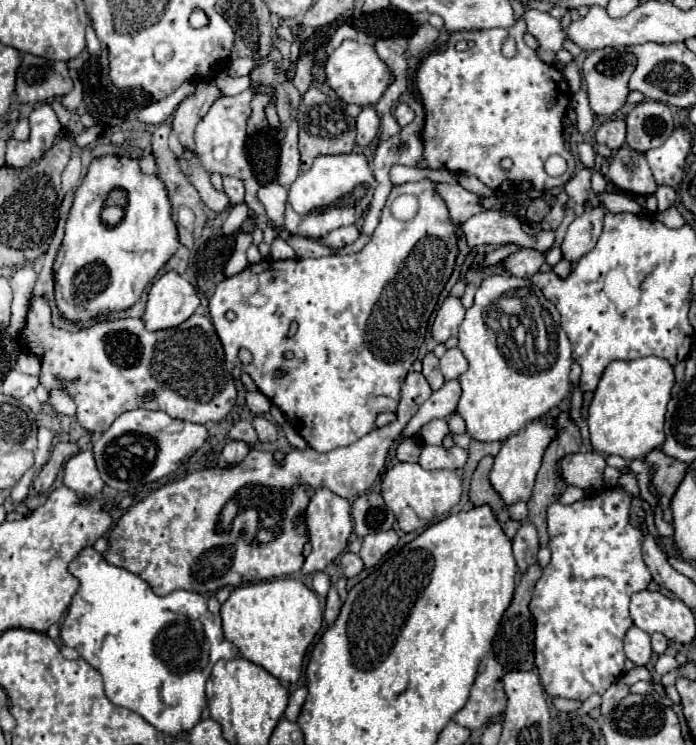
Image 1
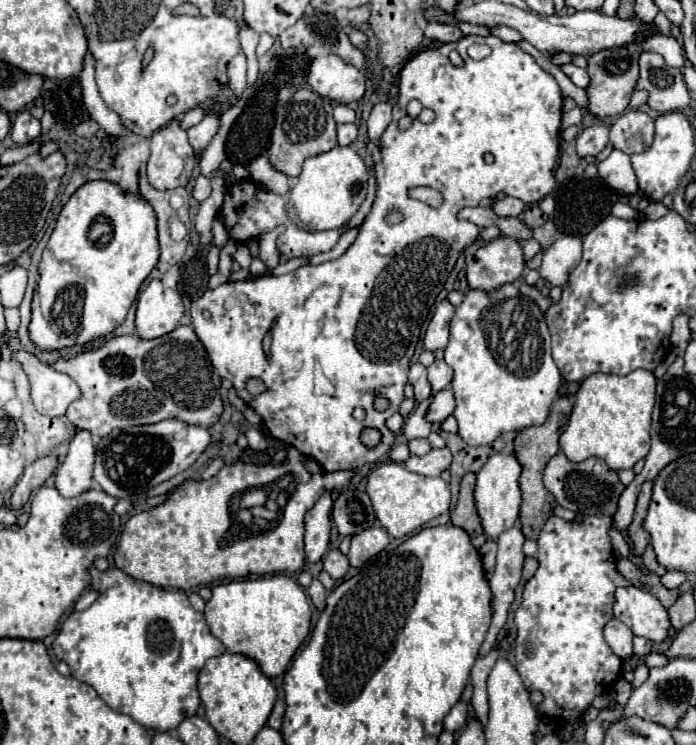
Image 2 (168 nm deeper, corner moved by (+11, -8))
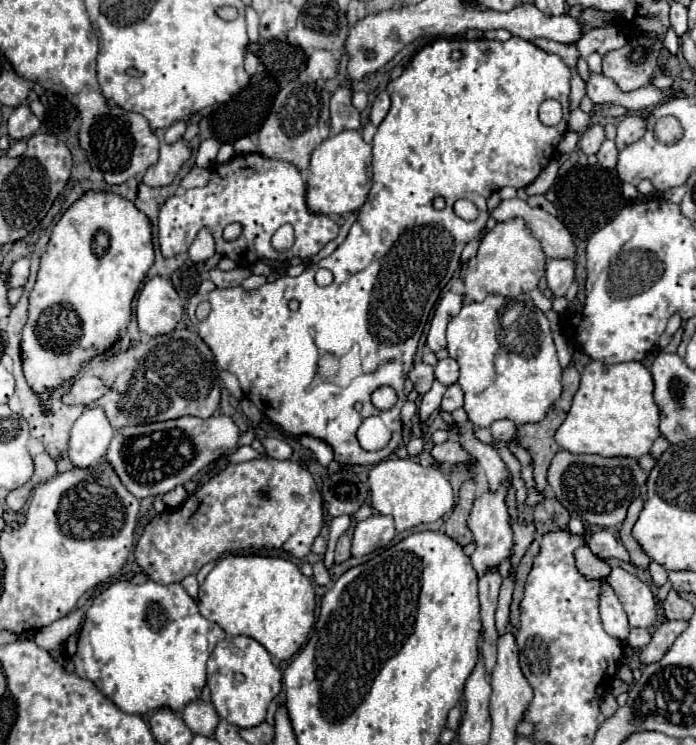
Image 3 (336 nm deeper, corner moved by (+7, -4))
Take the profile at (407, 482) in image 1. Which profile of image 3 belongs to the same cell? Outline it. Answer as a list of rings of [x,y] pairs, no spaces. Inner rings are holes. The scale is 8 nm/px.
[[[389,458],[375,464],[369,474],[369,486],[371,486],[371,506],[379,514],[393,516],[397,532],[415,528],[419,524],[435,522],[441,516],[445,516],[455,504],[451,484],[443,476],[443,472],[433,466],[421,466],[411,458],[405,460]]]

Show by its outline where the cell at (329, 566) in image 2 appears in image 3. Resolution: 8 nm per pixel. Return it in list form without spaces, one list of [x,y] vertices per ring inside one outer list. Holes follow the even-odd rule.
[[[343,534],[343,536],[337,540],[335,562],[341,564],[341,562],[345,562],[349,556],[351,556],[351,538],[349,538],[349,534]]]

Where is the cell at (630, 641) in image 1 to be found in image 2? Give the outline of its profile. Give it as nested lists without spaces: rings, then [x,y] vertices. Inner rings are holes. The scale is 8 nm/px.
[[[617,618],[605,626],[605,640],[615,656],[629,660],[633,656],[633,632]]]

